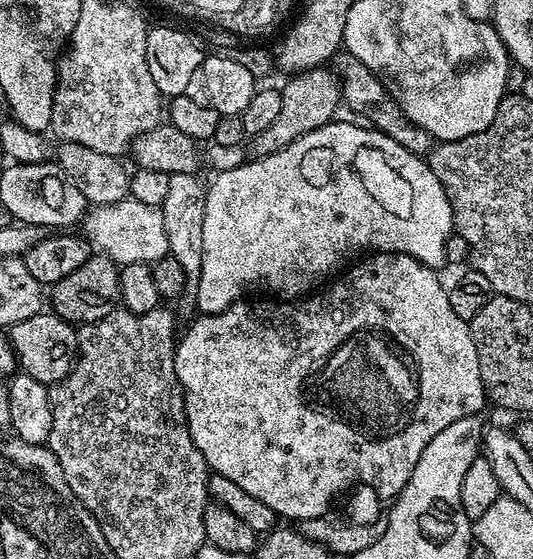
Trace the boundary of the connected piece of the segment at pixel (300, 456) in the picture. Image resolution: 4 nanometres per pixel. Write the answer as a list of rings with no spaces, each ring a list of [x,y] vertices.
[[[373,252],[357,260],[360,261],[356,265],[353,263],[335,282],[295,302],[285,302],[280,298],[241,298],[218,314],[197,315],[197,320],[185,332],[183,329],[176,341],[174,370],[184,392],[184,409],[194,446],[202,450],[202,458],[206,458],[209,469],[215,475],[230,478],[230,482],[242,486],[242,490],[247,490],[252,497],[266,502],[277,517],[284,519],[285,516],[288,522],[329,515],[334,494],[361,480],[377,485],[383,498],[399,496],[406,482],[410,482],[410,474],[414,474],[414,466],[418,466],[418,458],[422,458],[422,450],[430,446],[434,434],[442,434],[442,430],[446,430],[450,422],[458,422],[458,418],[483,413],[486,405],[478,350],[474,346],[469,321],[454,314],[445,281],[440,281],[441,273],[401,252]]]

